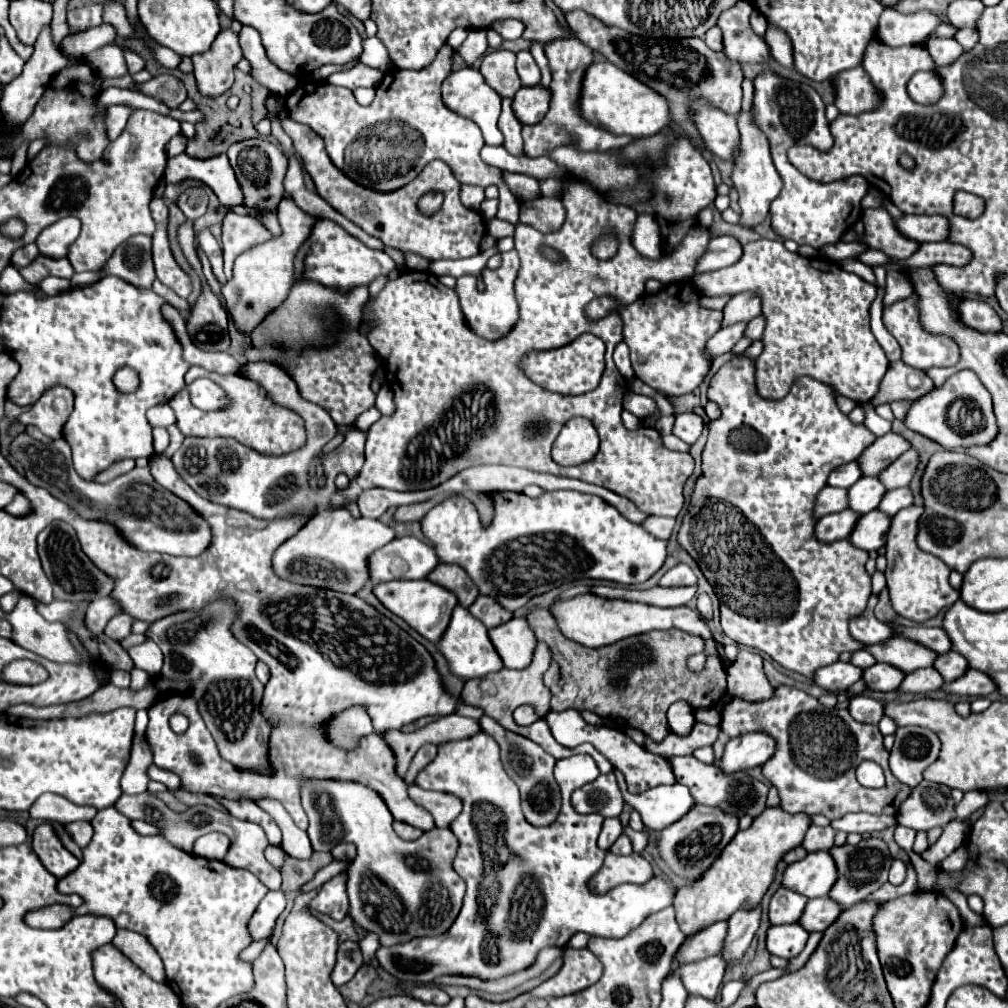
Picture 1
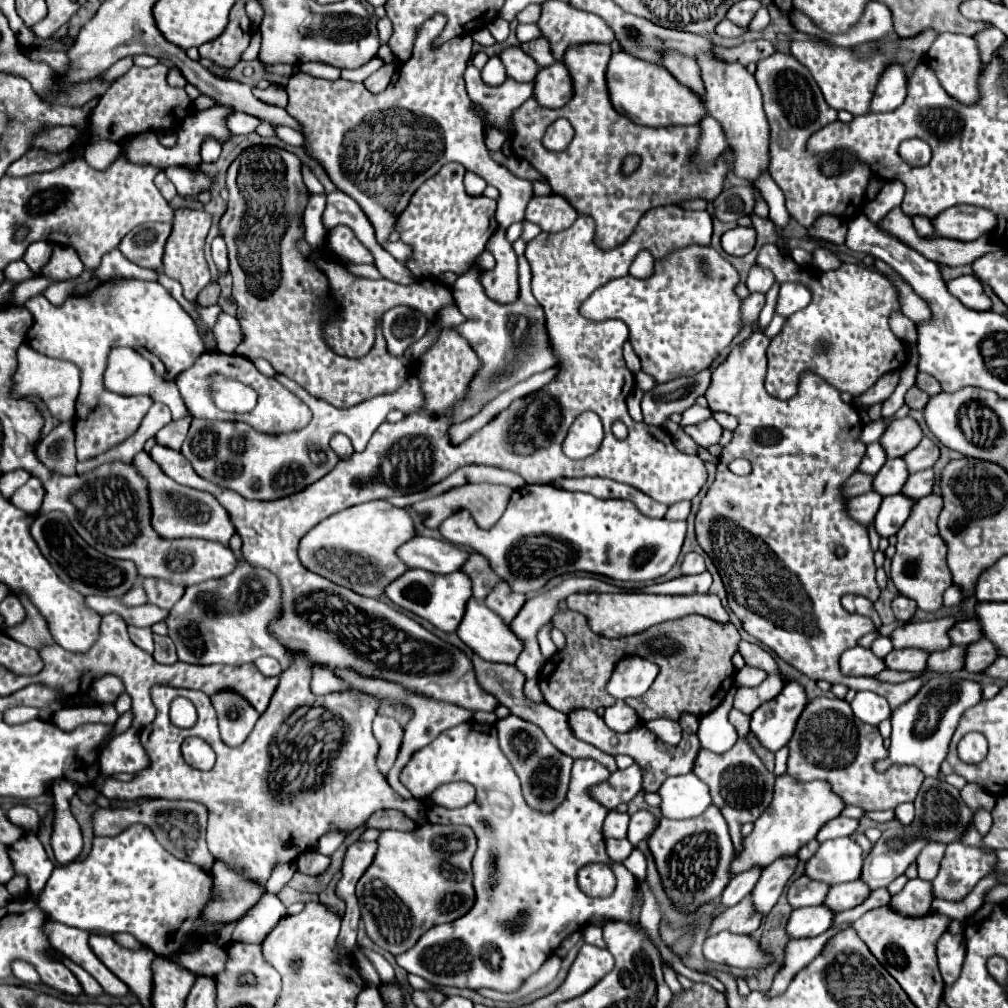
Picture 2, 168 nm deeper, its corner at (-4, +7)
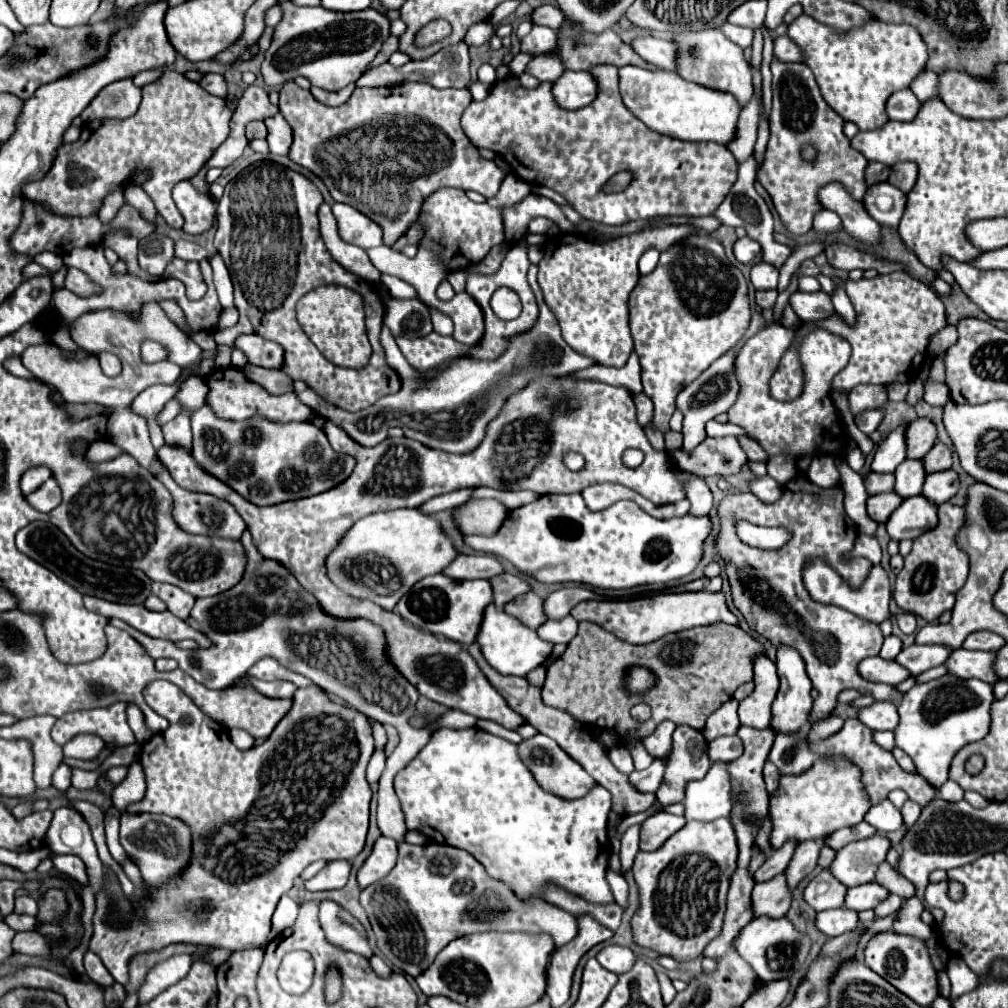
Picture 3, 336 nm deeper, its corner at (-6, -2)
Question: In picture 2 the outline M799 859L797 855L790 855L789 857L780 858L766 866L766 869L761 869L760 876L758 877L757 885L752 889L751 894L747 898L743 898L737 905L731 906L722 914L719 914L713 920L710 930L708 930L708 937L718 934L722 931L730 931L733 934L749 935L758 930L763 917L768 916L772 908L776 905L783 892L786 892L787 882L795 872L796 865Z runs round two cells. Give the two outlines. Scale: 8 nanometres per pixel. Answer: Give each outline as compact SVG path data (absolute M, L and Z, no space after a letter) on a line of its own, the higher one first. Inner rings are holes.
M797 855L780 858L761 869L757 885L752 889L750 898L754 912L768 916L783 892L786 892L787 882L795 872L799 859Z
M750 895L743 898L737 905L731 906L713 920L708 937L722 931L730 931L733 934L749 935L758 930L763 915L754 912Z

